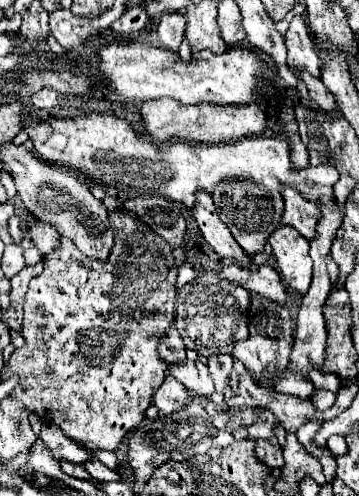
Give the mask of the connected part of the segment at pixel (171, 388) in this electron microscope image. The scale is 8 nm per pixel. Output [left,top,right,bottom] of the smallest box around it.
[154,374,190,414]

